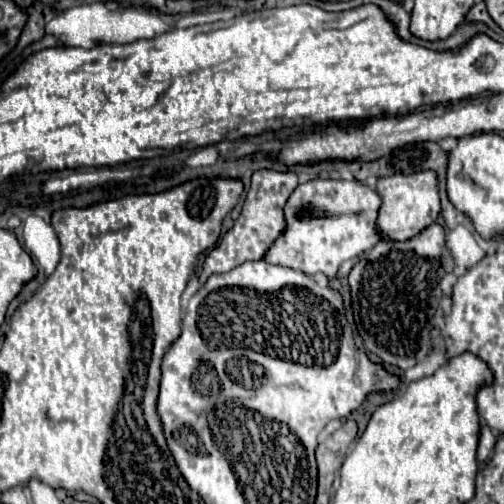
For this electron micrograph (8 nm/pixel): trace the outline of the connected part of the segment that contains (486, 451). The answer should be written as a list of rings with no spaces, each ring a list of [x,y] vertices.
[[[480,426],[480,442],[478,442],[478,460],[480,462],[486,462],[492,454],[492,448],[494,448],[494,434],[488,426]]]

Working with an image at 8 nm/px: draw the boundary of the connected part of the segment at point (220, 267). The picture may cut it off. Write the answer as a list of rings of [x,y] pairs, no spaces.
[[[256,170],[252,174],[252,186],[248,190],[246,202],[242,206],[242,212],[234,226],[220,238],[218,246],[206,254],[206,260],[202,264],[200,272],[200,284],[204,286],[206,280],[212,274],[228,272],[244,262],[250,260],[262,260],[276,238],[282,236],[286,230],[286,218],[284,218],[284,204],[292,190],[298,186],[298,176],[292,172],[276,172],[276,170]]]

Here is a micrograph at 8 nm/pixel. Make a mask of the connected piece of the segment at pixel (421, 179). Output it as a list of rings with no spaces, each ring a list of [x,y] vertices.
[[[414,172],[408,176],[384,176],[378,178],[376,192],[382,198],[382,206],[378,210],[376,230],[384,240],[410,240],[426,226],[436,222],[440,212],[440,198],[438,198],[438,178],[434,172]]]

